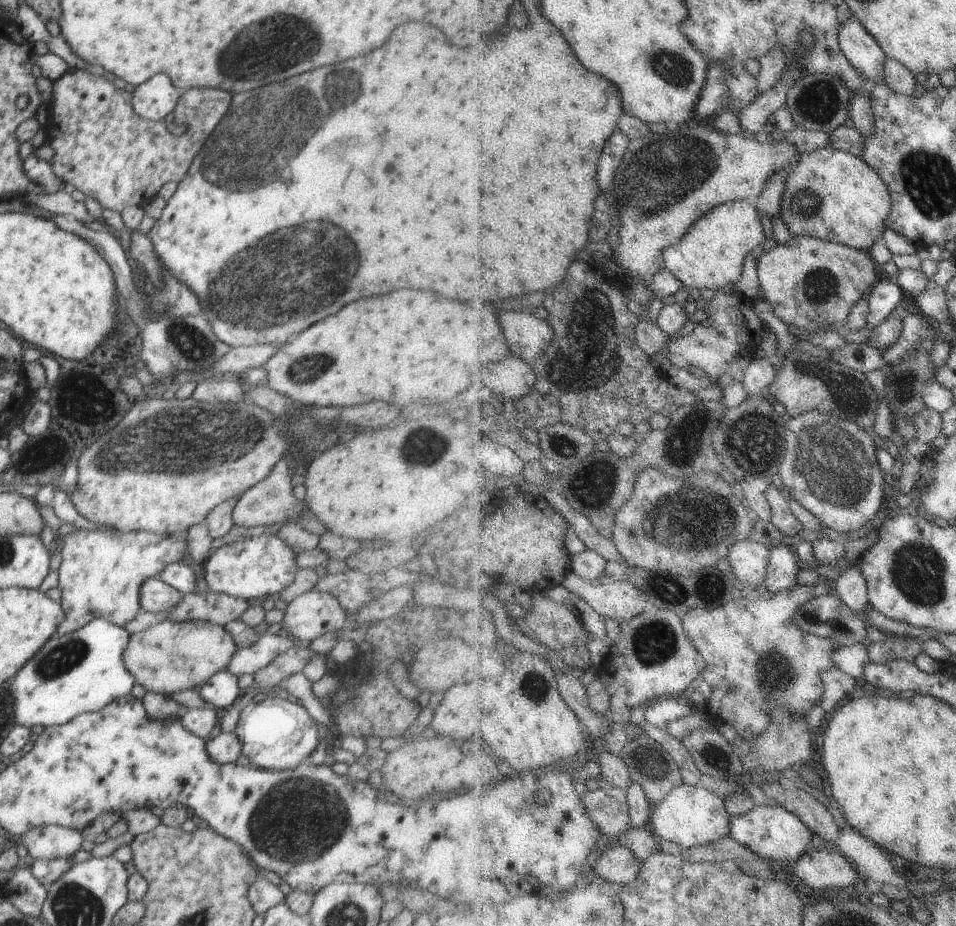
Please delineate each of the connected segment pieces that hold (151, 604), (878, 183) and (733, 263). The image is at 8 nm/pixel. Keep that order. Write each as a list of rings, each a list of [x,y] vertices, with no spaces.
[[[159,577],[148,578],[140,588],[141,609],[146,612],[172,610],[182,599],[182,595]]]
[[[836,147],[821,148],[803,155],[800,164],[789,172],[782,212],[783,220],[793,235],[812,236],[869,251],[876,242],[883,240],[892,211],[893,196],[887,181],[868,161],[855,153]]]
[[[753,200],[723,204],[703,216],[686,238],[665,252],[666,266],[686,287],[695,290],[725,289],[742,280],[746,258],[758,246],[769,246],[762,214]]]

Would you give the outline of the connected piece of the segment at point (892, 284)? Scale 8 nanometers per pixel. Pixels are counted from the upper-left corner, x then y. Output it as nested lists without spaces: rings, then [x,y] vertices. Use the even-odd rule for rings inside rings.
[[[897,279],[883,280],[877,283],[871,292],[871,311],[870,320],[868,320],[868,333],[874,328],[878,328],[884,324],[890,316],[894,316],[898,312],[898,305],[904,298],[904,289]]]

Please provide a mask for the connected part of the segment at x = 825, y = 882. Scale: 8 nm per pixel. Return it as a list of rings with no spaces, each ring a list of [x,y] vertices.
[[[832,844],[826,849],[813,849],[795,866],[795,876],[812,888],[854,888],[860,872],[852,858]]]

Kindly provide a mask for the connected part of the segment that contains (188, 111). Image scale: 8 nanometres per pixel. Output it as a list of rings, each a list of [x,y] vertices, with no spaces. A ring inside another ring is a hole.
[[[69,69],[64,76],[60,76],[58,80],[52,81],[52,97],[50,102],[47,103],[49,120],[54,124],[52,128],[52,140],[46,139],[46,144],[54,150],[53,157],[48,161],[53,173],[64,180],[65,184],[70,184],[71,190],[78,190],[86,196],[86,198],[93,198],[96,200],[102,208],[110,208],[121,213],[124,208],[128,206],[140,206],[145,207],[146,204],[150,204],[150,200],[158,194],[158,191],[166,182],[174,181],[180,182],[186,176],[188,169],[192,165],[192,162],[197,162],[200,159],[200,152],[205,143],[208,141],[210,134],[216,129],[216,126],[222,121],[222,116],[228,112],[230,108],[230,102],[232,102],[233,94],[225,90],[216,90],[216,88],[191,88],[181,91],[180,98],[176,108],[162,120],[148,120],[138,116],[134,112],[132,99],[133,94],[127,92],[125,89],[120,89],[114,85],[112,77],[109,75],[95,76],[94,74],[82,70],[82,69]],[[192,112],[194,112],[194,122],[198,122],[198,132],[194,132],[192,136]]]

